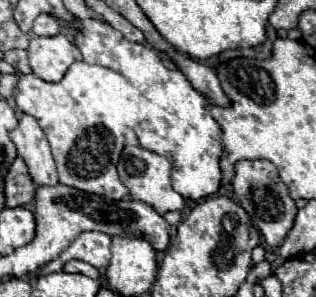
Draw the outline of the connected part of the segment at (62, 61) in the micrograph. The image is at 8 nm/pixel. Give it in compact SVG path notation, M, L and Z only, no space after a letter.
M64 35L32 37L28 47L28 61L36 77L56 83L76 61L76 47Z

